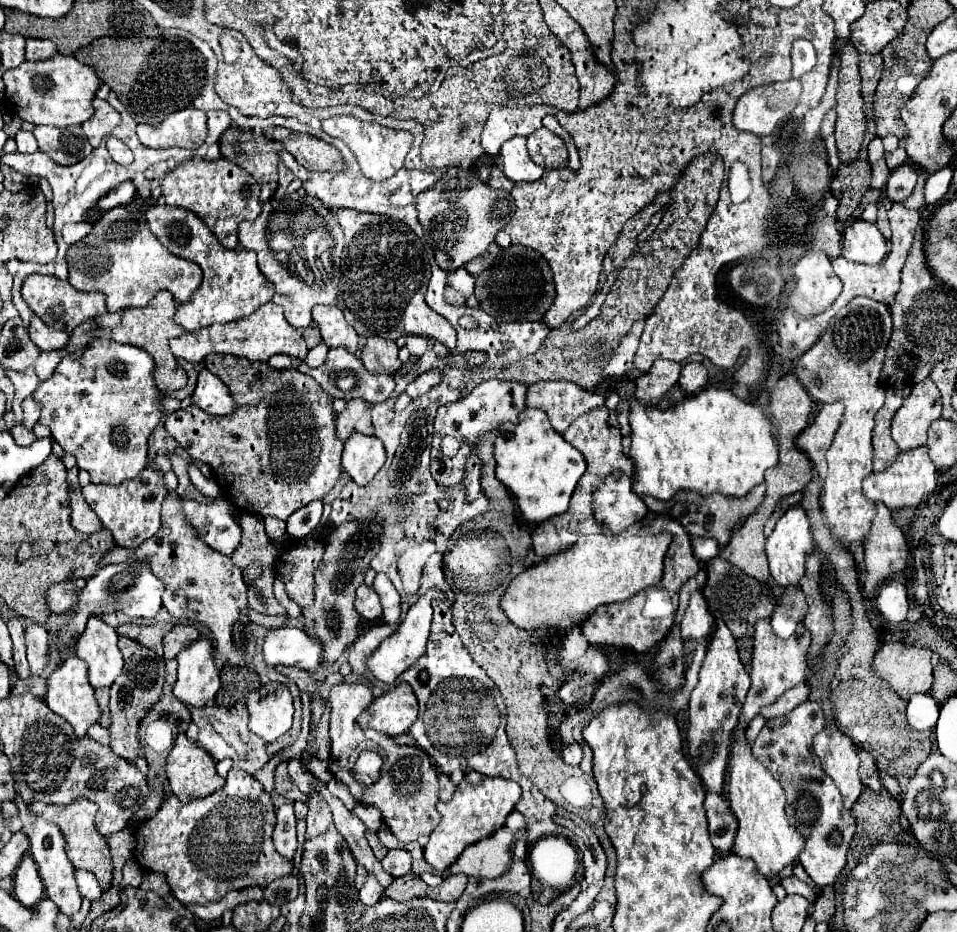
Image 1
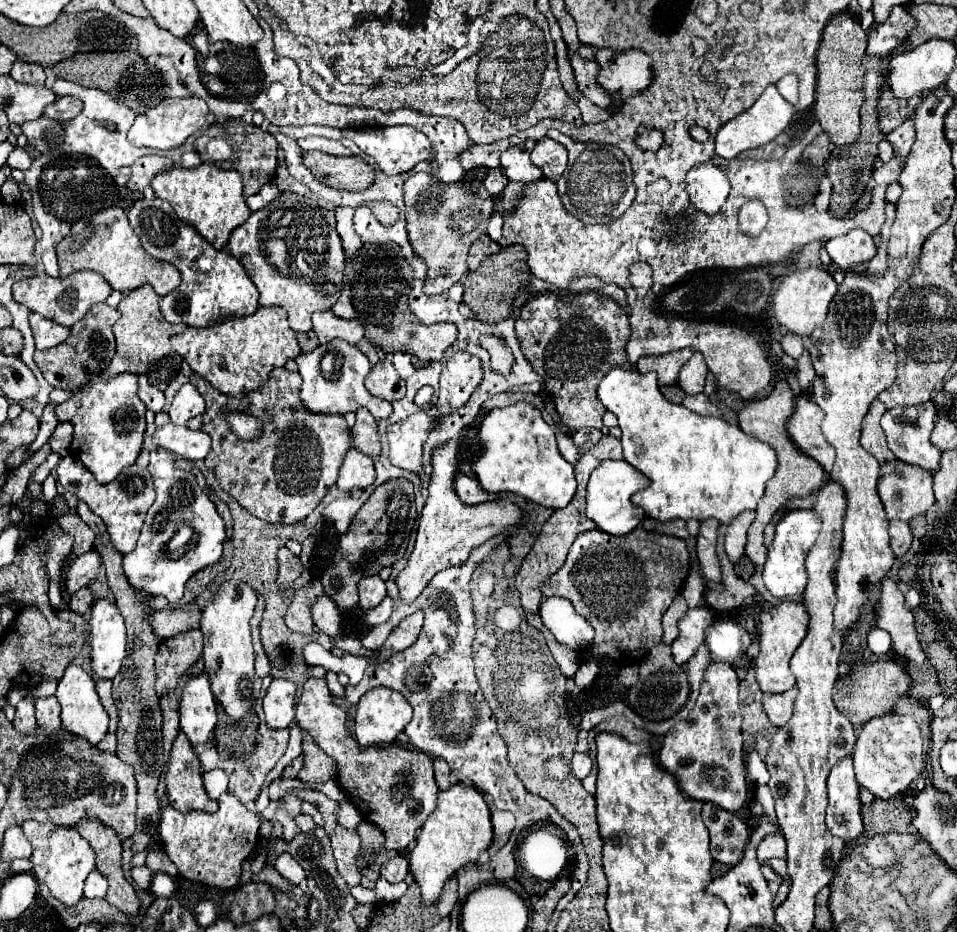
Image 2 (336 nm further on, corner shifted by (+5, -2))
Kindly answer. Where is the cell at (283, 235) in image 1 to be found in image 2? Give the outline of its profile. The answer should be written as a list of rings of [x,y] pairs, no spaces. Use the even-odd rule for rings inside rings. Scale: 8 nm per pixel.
[[[293,192],[279,194],[265,208],[253,212],[249,220],[237,226],[231,236],[227,250],[245,266],[249,278],[259,290],[261,306],[281,306],[289,314],[289,326],[295,332],[311,330],[311,314],[319,310],[331,310],[337,302],[343,288],[343,270],[345,270],[345,254],[341,246],[341,238],[335,230],[335,212],[325,210],[307,196],[299,196]]]

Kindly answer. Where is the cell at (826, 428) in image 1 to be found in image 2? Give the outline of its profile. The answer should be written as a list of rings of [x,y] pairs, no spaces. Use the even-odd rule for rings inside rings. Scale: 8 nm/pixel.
[[[797,396],[795,412],[787,422],[791,440],[813,460],[817,460],[825,472],[831,472],[835,462],[835,448],[825,440],[821,432],[823,410],[809,398]]]

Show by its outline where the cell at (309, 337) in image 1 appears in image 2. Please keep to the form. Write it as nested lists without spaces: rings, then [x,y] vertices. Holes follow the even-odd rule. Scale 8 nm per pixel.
[[[307,332],[307,334],[297,334],[297,340],[299,340],[299,346],[301,346],[301,352],[311,352],[315,346],[319,346],[317,336],[315,336],[313,332]]]

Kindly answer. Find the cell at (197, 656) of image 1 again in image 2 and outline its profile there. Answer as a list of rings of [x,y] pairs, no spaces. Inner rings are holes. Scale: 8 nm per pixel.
[[[205,674],[187,680],[183,688],[179,714],[181,732],[185,732],[193,746],[209,740],[217,724],[217,702]]]

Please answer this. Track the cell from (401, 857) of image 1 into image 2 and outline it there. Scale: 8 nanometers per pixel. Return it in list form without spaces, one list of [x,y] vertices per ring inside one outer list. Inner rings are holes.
[[[401,854],[393,856],[391,860],[387,860],[387,862],[381,866],[381,876],[383,876],[385,880],[389,880],[391,884],[405,880],[407,872],[409,872],[409,864],[407,864],[407,858],[401,856]]]

